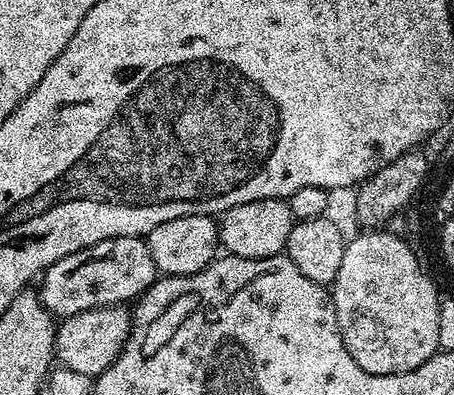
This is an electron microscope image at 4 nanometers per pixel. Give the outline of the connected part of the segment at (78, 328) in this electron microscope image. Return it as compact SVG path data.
M115 305L97 307L76 313L61 320L54 332L54 353L57 362L63 367L72 369L72 373L84 373L97 377L120 357L122 346L128 341L132 330L132 311L129 306Z

